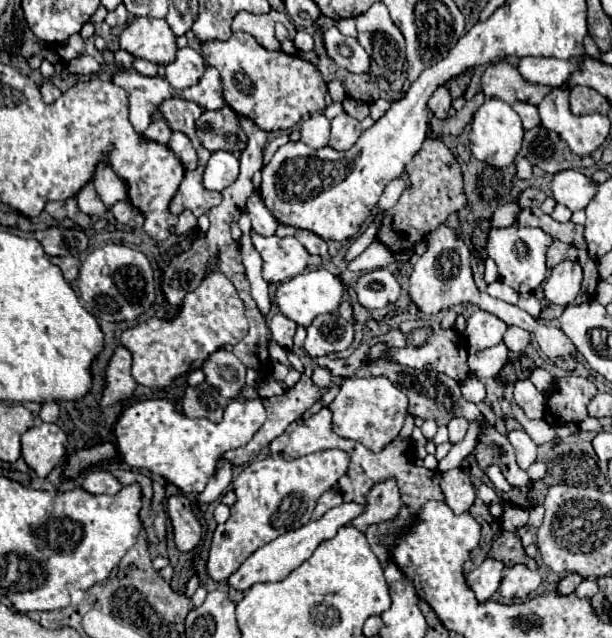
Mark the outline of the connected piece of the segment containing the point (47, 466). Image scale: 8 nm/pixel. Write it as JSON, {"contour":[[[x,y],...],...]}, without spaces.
{"contour":[[[39,424],[21,436],[21,454],[37,476],[45,478],[65,456],[67,436],[57,424]]]}

